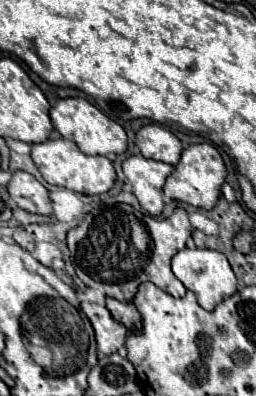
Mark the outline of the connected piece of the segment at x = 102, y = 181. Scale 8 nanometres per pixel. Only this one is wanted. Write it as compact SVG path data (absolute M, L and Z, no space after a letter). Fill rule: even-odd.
M49 139L45 143L35 143L35 145L31 145L31 157L47 183L65 187L75 193L99 195L99 193L107 193L115 183L115 169L107 157L85 155L69 139L55 139L55 141Z

